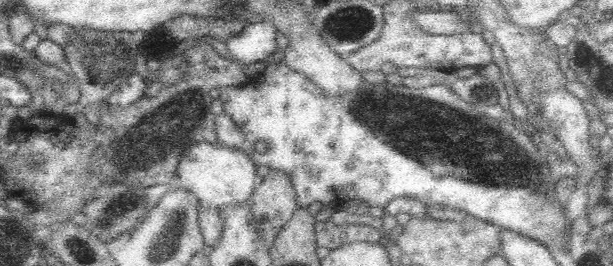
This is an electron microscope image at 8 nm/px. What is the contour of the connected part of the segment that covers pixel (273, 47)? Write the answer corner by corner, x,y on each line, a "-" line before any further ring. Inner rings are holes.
272,21
252,23
240,35
234,35
226,41
228,53
232,61
238,61
244,67
250,63
260,63
264,59
266,59
264,63
268,63
272,57
276,59
280,55
276,35
278,29

